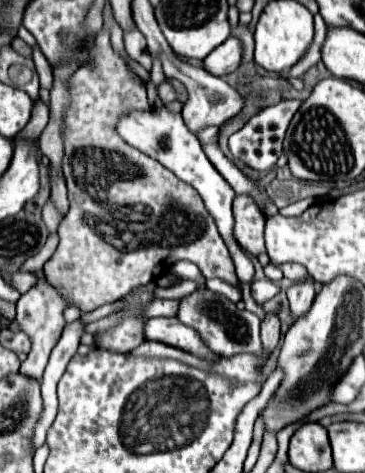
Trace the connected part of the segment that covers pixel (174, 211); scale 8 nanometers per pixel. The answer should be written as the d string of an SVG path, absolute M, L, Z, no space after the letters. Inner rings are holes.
M102 27L102 31L96 35L96 43L94 49L90 51L88 63L82 69L78 69L72 77L74 77L70 79L72 105L66 113L66 129L64 129L64 147L66 147L64 177L68 185L70 209L66 213L66 219L58 227L60 245L54 257L44 265L44 275L52 285L46 279L40 279L38 285L32 287L28 293L24 293L16 303L16 321L20 323L22 331L30 335L32 341L32 351L28 353L28 359L20 367L20 373L26 375L28 379L42 379L42 371L48 363L48 355L64 329L62 311L66 309L66 301L68 305L78 307L82 313L94 311L100 305L114 303L126 297L134 287L148 285L150 281L162 277L180 259L188 259L196 263L206 279L218 277L238 285L238 277L234 275L234 263L230 259L228 247L220 239L218 227L214 227L214 219L210 219L210 213L202 203L202 197L190 185L182 183L172 171L162 167L158 161L130 147L114 131L114 125L122 113L130 109L148 109L150 105L146 97L146 81L136 79L128 71L124 59L112 51L108 27ZM102 223L112 225L120 233L134 233L134 241L120 241L120 237L110 237L110 233L102 233Z

